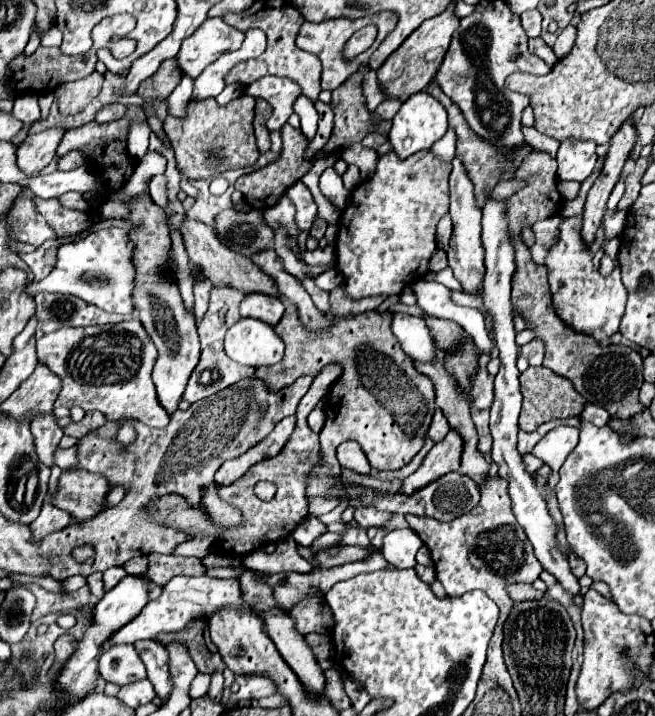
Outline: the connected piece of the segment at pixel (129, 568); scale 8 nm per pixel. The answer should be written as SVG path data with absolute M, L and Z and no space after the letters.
M147 556L135 557L127 561L123 568L129 575L145 576L147 573L148 558Z

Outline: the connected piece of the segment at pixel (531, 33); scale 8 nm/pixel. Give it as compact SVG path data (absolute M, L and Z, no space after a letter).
M527 10L521 14L521 24L527 32L529 38L535 38L541 34L541 14L539 12L533 12L533 10Z

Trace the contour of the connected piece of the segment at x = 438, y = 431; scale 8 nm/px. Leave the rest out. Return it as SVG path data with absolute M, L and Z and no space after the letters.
M437 410L435 416L433 416L433 422L431 422L431 428L429 428L429 438L431 438L433 442L441 442L441 440L447 436L447 432L449 432L447 418L443 416L441 410Z

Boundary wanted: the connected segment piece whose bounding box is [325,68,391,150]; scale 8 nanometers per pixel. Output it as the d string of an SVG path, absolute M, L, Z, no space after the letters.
M361 68L351 76L345 84L341 84L333 92L333 112L335 112L335 128L329 138L329 144L325 150L343 148L351 142L361 142L369 132L383 132L387 134L391 128L391 122L383 122L373 126L371 124L371 112L363 104L361 94L361 78L367 74L369 68Z

